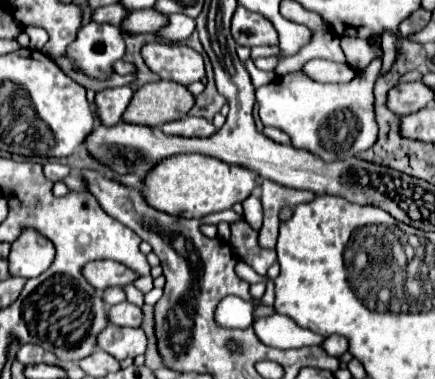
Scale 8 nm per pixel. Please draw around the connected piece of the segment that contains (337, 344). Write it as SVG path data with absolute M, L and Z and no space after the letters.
M328 336L326 340L324 340L324 344L322 344L322 348L330 354L330 356L342 356L344 352L348 352L348 340L344 338L344 336Z

